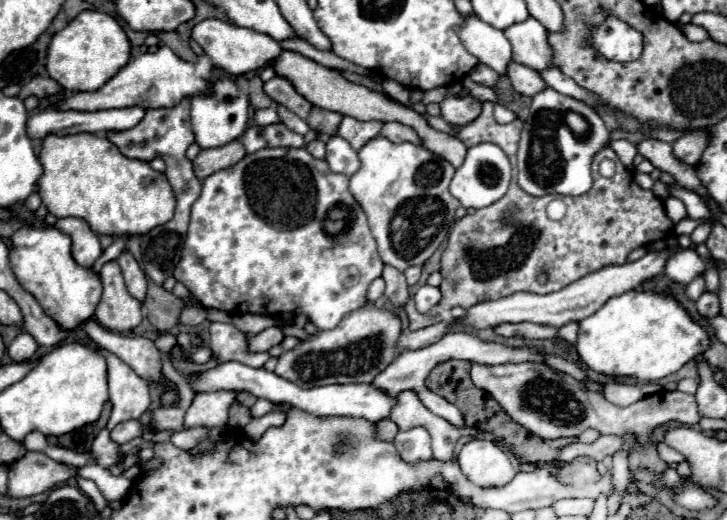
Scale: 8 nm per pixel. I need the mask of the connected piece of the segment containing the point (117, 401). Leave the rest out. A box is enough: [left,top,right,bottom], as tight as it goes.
[100,348,150,430]

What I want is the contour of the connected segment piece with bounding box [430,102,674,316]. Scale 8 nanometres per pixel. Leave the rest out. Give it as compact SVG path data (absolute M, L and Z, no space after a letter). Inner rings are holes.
M484 102L482 114L456 132L468 148L492 142L500 146L510 158L514 176L508 192L494 204L476 210L472 216L464 216L454 222L448 236L448 248L442 254L442 302L430 312L442 314L448 308L470 308L478 302L500 300L516 292L550 294L576 282L578 278L596 272L610 264L626 264L628 254L638 246L666 238L674 228L674 222L666 216L664 202L652 194L652 190L640 188L632 172L618 160L612 148L604 148L592 162L594 186L578 196L560 196L566 204L566 216L560 222L552 222L546 216L546 206L556 196L528 196L516 184L516 150L522 132L522 120L516 118L510 124L498 124L494 120L494 104ZM610 158L616 164L616 174L604 178L598 172L598 164ZM546 272L548 280L538 282L538 274Z

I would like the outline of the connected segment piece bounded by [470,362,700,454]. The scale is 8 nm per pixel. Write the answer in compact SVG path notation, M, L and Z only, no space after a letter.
M472 364L472 382L486 390L520 426L528 428L528 432L552 440L566 436L580 436L586 428L596 428L600 434L638 434L634 442L624 444L622 452L630 454L630 448L636 442L648 442L652 430L660 424L668 424L672 420L680 424L698 424L700 414L696 408L696 398L684 392L656 392L646 396L626 408L620 408L608 402L600 392L592 392L584 388L582 382L574 380L564 372L556 372L546 364L502 364L502 366L482 366Z

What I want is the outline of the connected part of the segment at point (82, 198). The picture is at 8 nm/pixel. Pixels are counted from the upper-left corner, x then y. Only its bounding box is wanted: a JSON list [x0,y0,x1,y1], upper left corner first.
[38,134,176,234]

